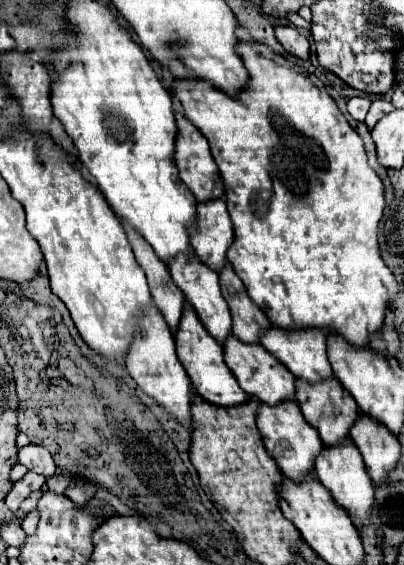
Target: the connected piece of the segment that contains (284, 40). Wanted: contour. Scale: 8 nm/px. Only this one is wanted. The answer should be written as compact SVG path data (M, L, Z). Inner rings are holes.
M276 25L276 39L284 45L284 49L300 59L308 59L308 51L310 51L310 43L308 39L292 25Z

